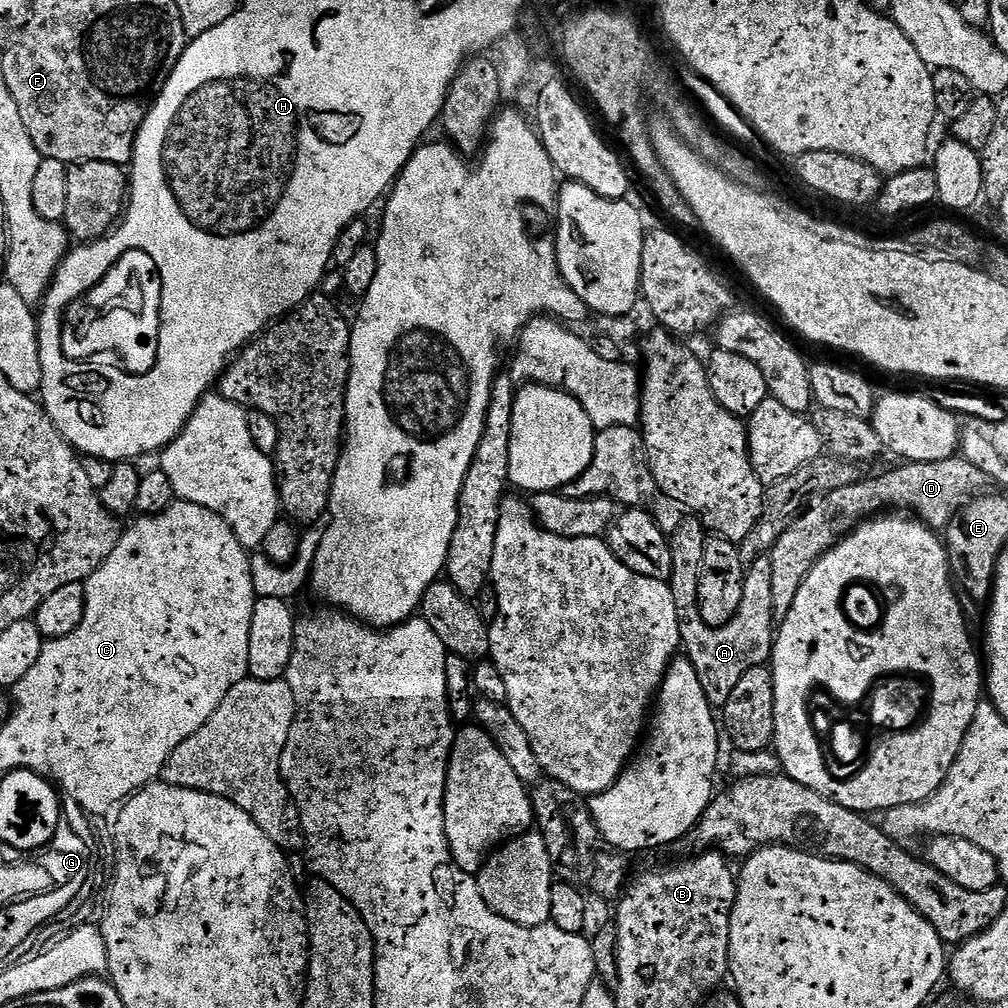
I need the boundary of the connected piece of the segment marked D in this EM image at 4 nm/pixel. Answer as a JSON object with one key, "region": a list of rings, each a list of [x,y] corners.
{"region":[[[957,454],[946,458],[942,462],[900,462],[897,468],[892,468],[889,472],[884,472],[881,476],[876,476],[873,480],[863,478],[854,482],[853,485],[839,487],[829,493],[821,492],[808,500],[806,507],[789,527],[782,538],[778,539],[769,552],[770,574],[772,575],[772,596],[774,597],[773,621],[779,622],[790,614],[790,606],[794,606],[794,598],[806,582],[810,570],[815,564],[831,550],[834,545],[839,544],[841,540],[850,532],[856,531],[865,520],[883,513],[885,510],[903,510],[911,514],[915,519],[921,520],[928,528],[933,530],[943,530],[948,527],[956,511],[961,504],[968,503],[977,494],[985,491],[984,487],[989,487],[990,481],[978,466],[970,466],[964,457]]]}

